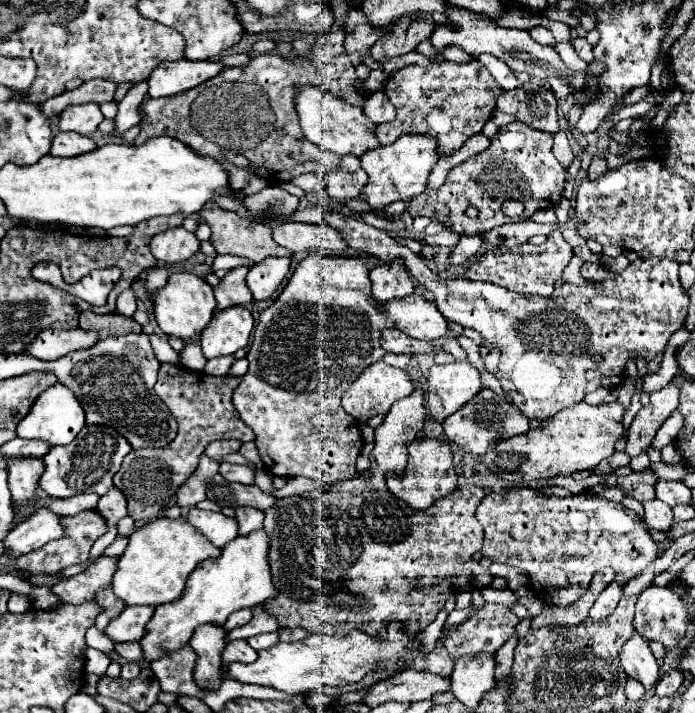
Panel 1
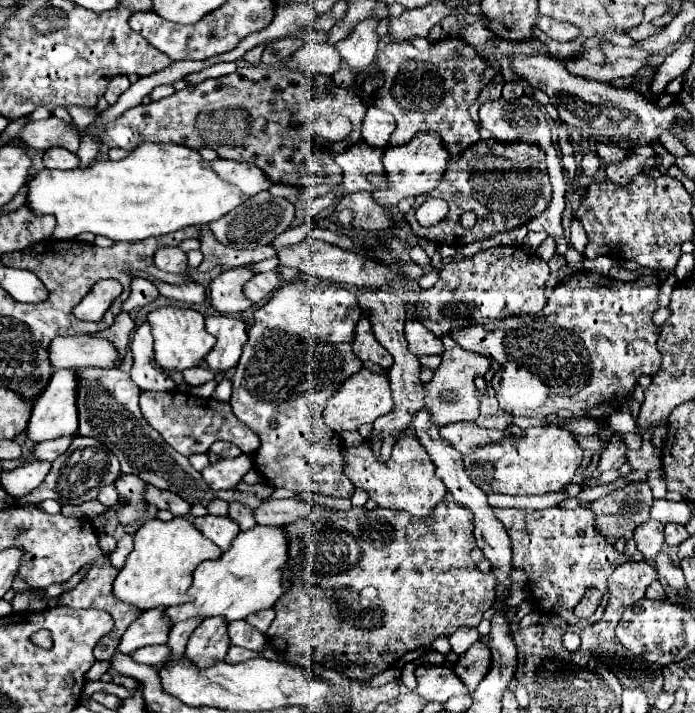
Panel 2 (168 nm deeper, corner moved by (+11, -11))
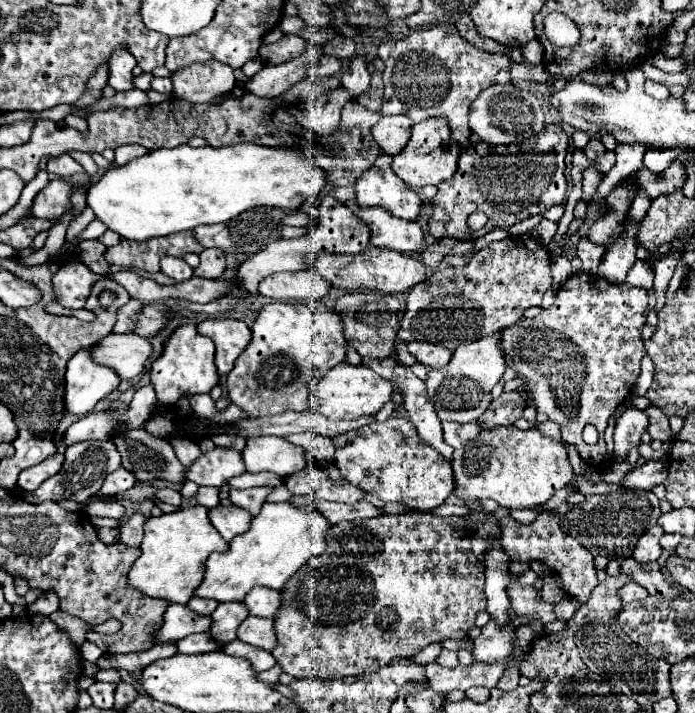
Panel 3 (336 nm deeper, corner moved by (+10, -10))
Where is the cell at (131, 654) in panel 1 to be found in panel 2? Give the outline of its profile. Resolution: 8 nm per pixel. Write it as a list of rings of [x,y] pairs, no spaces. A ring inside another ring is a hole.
[[[144,646],[134,650],[132,660],[138,664],[150,664],[150,666],[160,666],[164,660],[168,660],[168,646]]]

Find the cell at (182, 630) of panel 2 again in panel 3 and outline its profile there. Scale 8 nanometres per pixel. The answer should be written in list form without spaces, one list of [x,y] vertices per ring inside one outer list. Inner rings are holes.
[[[191,597],[191,601],[187,603],[191,607],[191,611],[201,613],[201,615],[211,615],[211,611],[219,605],[215,599],[203,599],[203,597]]]

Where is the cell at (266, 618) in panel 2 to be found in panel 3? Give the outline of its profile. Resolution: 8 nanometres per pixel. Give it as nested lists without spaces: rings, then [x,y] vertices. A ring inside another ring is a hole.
[[[253,587],[245,597],[245,605],[249,607],[251,615],[273,619],[277,609],[281,607],[281,595],[279,591],[273,591],[269,587]]]

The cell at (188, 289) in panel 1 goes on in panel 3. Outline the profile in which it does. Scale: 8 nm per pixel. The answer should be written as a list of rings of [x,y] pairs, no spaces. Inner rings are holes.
[[[181,325],[167,341],[163,355],[151,365],[151,385],[161,405],[171,407],[183,395],[209,393],[219,383],[219,373],[213,363],[213,341],[197,335],[195,325]]]

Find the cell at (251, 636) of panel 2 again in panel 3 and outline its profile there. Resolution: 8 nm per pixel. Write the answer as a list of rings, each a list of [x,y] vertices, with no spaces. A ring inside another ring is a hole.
[[[247,617],[241,627],[237,629],[237,635],[241,641],[249,643],[249,645],[257,645],[261,649],[273,651],[277,637],[275,637],[275,629],[273,629],[273,619],[265,619],[265,617]]]

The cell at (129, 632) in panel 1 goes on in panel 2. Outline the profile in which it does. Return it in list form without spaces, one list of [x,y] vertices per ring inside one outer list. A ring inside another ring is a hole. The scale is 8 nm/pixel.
[[[152,610],[152,612],[142,612],[124,632],[116,652],[122,654],[132,654],[136,648],[150,646],[150,644],[164,644],[170,628],[164,624],[162,610]]]

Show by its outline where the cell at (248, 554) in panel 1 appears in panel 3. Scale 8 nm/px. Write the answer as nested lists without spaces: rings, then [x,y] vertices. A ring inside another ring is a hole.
[[[265,503],[261,513],[253,519],[249,531],[237,535],[225,553],[213,553],[207,559],[205,579],[195,591],[197,597],[213,597],[219,603],[243,601],[251,587],[265,585],[271,589],[283,589],[285,581],[293,577],[311,557],[325,553],[327,531],[331,523],[317,507],[297,507],[285,503]]]

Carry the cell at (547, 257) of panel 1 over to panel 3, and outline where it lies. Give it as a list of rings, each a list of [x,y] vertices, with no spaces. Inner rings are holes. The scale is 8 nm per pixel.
[[[527,235],[507,237],[475,251],[467,265],[439,269],[425,283],[413,287],[399,321],[399,339],[403,343],[437,343],[455,351],[461,343],[477,341],[515,325],[521,319],[517,315],[535,307],[549,287],[551,259],[547,247]]]

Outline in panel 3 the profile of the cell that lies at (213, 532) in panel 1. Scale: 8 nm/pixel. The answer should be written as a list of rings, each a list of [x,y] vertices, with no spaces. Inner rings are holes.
[[[215,507],[209,511],[209,519],[213,523],[213,527],[221,533],[221,537],[229,543],[235,535],[245,533],[251,525],[253,515],[249,511],[243,511],[241,507]]]

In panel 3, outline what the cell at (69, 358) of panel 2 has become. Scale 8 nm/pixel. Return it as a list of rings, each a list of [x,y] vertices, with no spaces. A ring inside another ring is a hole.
[[[107,335],[99,345],[93,345],[93,357],[97,363],[113,367],[121,379],[133,379],[143,369],[153,351],[147,339],[135,335]]]

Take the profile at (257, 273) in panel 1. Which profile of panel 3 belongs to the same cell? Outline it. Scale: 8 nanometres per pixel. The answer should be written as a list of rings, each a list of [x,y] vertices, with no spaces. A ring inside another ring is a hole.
[[[295,271],[271,275],[261,281],[259,293],[277,301],[287,303],[303,303],[303,301],[319,301],[331,289],[331,283],[325,281],[317,271]]]

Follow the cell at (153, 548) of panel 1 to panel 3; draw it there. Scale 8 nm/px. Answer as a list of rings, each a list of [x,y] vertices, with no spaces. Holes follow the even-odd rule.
[[[193,505],[177,509],[173,513],[163,513],[159,517],[149,517],[145,521],[145,537],[141,543],[141,551],[143,555],[133,563],[129,571],[129,585],[149,597],[163,597],[171,603],[185,605],[203,581],[207,557],[213,551],[227,551],[227,543],[211,525],[209,509],[203,505]]]

